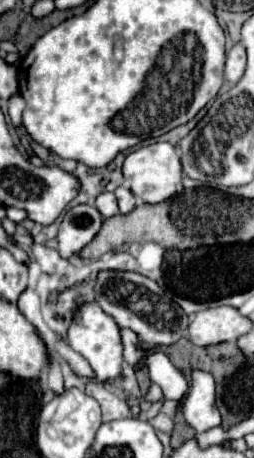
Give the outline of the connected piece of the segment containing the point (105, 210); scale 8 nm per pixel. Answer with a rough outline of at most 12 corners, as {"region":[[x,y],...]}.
{"region":[[103,192],[95,200],[95,208],[103,218],[119,214],[119,206],[111,192]]}

